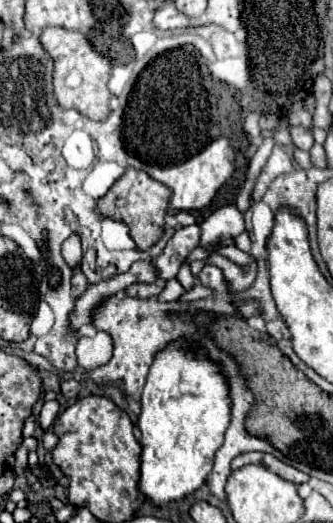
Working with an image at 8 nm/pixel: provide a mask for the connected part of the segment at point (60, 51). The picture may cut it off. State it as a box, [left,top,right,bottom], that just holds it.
[42,27,112,121]

